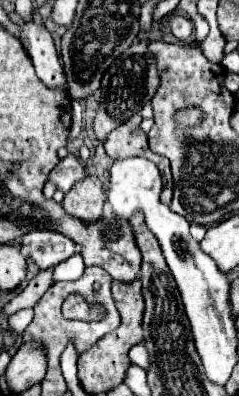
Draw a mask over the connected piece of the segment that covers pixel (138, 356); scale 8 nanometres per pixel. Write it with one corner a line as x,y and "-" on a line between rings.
137,344
137,346
133,346
133,348
131,348
131,352
129,352
129,358
131,358
131,362
133,362
133,364
137,364
137,366
139,366
139,368
143,368
143,370
147,370
147,368
151,366
145,344

